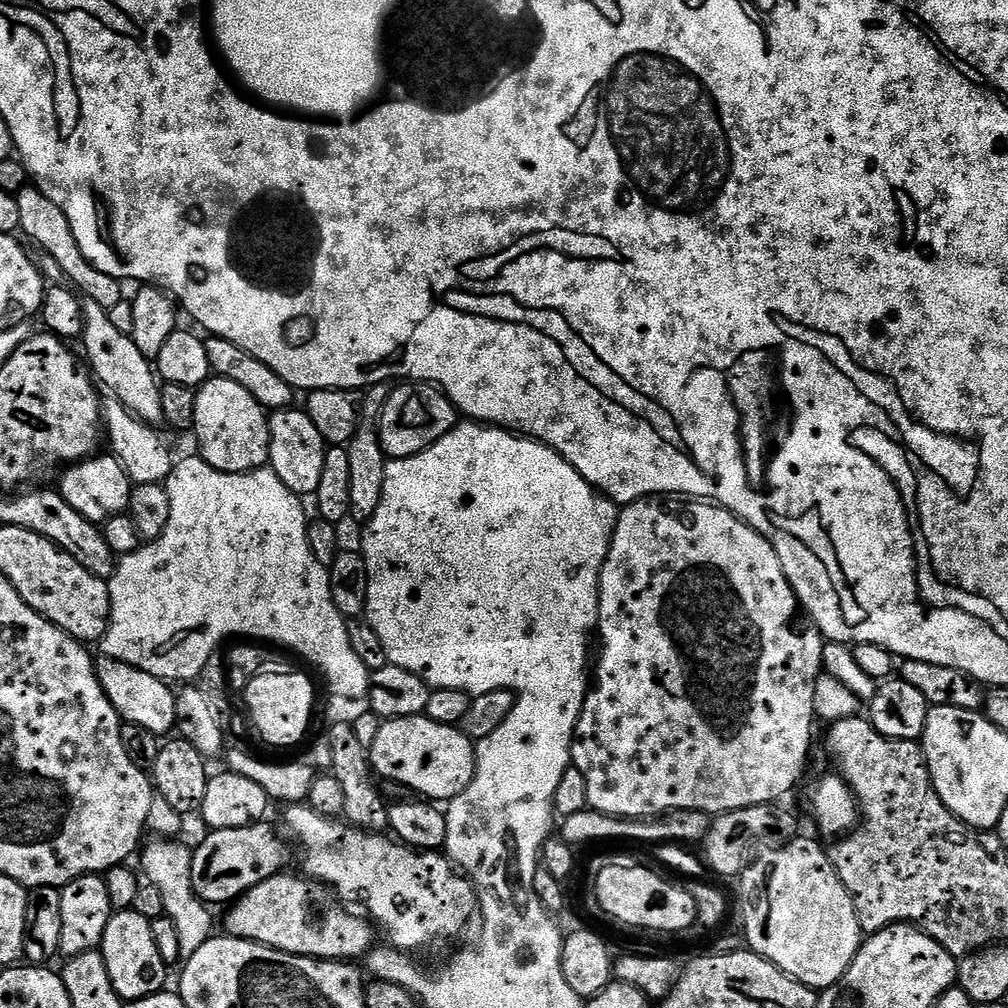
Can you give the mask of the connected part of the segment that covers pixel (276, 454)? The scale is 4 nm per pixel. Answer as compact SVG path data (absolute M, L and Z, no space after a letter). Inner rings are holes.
M299 407L282 408L273 411L268 417L268 464L293 494L301 498L315 497L318 482L322 479L322 462L326 445L322 434L318 434L318 426L308 417L307 411Z

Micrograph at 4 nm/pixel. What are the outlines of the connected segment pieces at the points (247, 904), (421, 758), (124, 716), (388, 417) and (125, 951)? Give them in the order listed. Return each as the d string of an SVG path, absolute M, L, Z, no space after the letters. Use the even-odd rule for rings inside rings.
M287 874L272 876L266 882L244 893L227 909L227 912L229 911L227 935L237 936L240 940L253 940L255 944L265 944L268 948L277 948L279 952L310 956L313 960L352 962L363 957L374 944L373 925L363 915L355 916L352 913L355 911L345 907L325 885L297 876L287 876Z
M411 716L401 720L385 720L378 730L378 738L374 738L374 746L370 749L370 763L377 777L393 780L406 786L417 797L427 798L432 802L450 802L458 794L462 794L470 786L476 773L476 744L460 732L459 727L442 726L427 716Z
M101 655L96 660L96 673L98 682L102 682L106 698L110 698L123 723L137 724L161 738L167 737L167 732L171 733L175 729L176 692L169 681L159 680L154 674L146 674L146 670L138 670L106 655Z
M404 382L397 385L383 403L378 431L385 455L389 459L412 457L455 428L458 413L447 396L435 385L423 382Z
M131 910L113 911L110 922L106 922L106 934L102 934L98 951L106 962L106 974L110 974L110 982L121 1000L141 1000L165 991L167 984L164 983L168 980L170 968L162 962L162 954L158 954L152 921L141 914Z

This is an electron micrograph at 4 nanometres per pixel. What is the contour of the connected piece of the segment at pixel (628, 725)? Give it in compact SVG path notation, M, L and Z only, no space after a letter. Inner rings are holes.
M649 496L642 500L636 500L633 504L623 505L619 509L616 518L616 529L612 535L612 545L604 559L604 565L600 571L600 618L598 621L598 636L604 639L604 653L600 656L600 665L594 668L594 687L584 698L584 705L580 711L580 717L576 723L576 732L572 736L572 763L571 767L582 770L582 778L586 778L586 794L588 795L588 808L605 812L608 816L621 818L648 818L653 814L667 814L669 812L706 812L719 814L721 812L733 812L759 804L776 804L796 783L808 764L808 751L812 748L812 724L816 720L814 710L814 682L822 674L820 663L824 660L824 647L826 641L820 634L819 628L808 619L802 611L796 591L790 586L786 574L782 570L782 562L778 562L778 554L774 546L762 534L758 534L744 521L739 520L733 512L728 512L715 502L697 500L695 498L681 498L678 496Z

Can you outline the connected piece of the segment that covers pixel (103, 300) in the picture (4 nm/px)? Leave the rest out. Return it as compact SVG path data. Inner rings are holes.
M26 187L15 193L15 197L18 202L20 232L28 235L41 248L39 251L43 255L54 258L54 262L62 266L65 281L83 299L98 302L98 306L107 309L118 306L118 302L125 300L125 285L121 281L102 274L102 270L95 268L86 258L86 254L82 254L82 246L78 246L78 238L74 238L74 230L70 230L70 218L66 218L66 214L62 214L62 210L54 206L54 202L50 202L50 198L46 198L46 194L42 194L40 188Z

